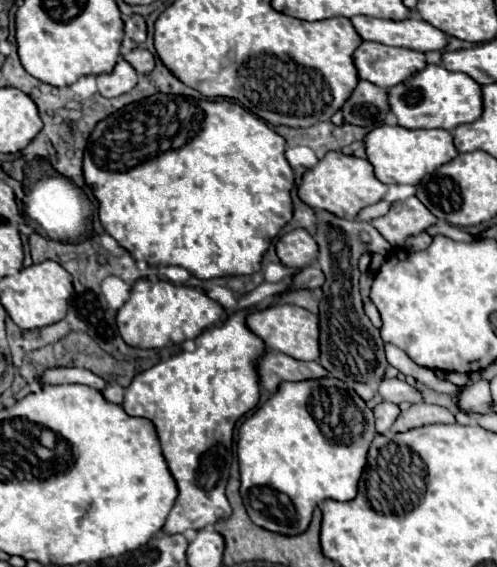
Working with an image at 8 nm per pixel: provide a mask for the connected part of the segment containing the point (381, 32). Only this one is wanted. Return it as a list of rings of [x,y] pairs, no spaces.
[[[353,16],[351,22],[363,40],[379,42],[385,46],[399,46],[417,52],[443,50],[447,46],[447,34],[419,18],[395,22],[371,16]]]

